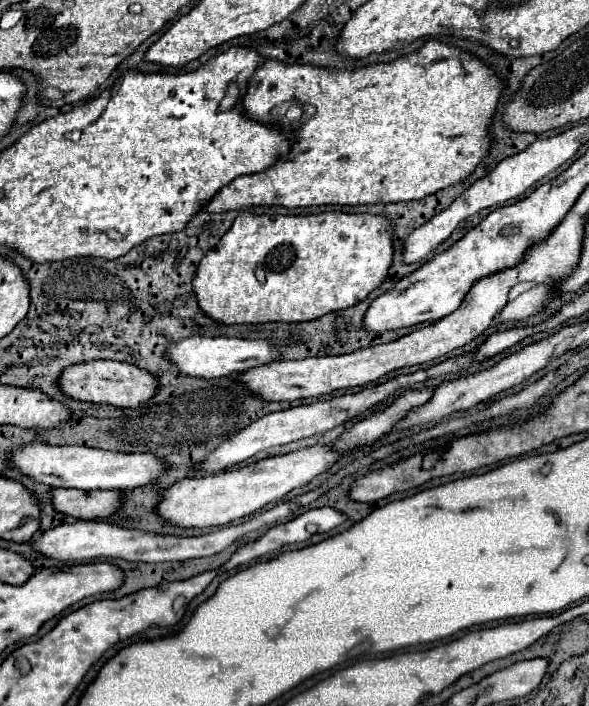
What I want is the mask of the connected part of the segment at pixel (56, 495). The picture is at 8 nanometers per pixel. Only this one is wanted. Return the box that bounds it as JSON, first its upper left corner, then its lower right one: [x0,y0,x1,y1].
[51,489,121,519]

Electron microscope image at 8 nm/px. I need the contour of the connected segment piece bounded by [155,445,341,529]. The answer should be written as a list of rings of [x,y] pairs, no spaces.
[[[313,445],[313,447],[297,449],[287,455],[269,457],[241,469],[231,469],[231,471],[223,471],[223,473],[215,473],[199,479],[185,477],[163,491],[155,511],[163,521],[181,529],[221,527],[235,519],[247,517],[263,509],[267,503],[281,499],[295,487],[309,483],[313,477],[327,471],[339,457],[341,455],[337,455],[331,445]]]

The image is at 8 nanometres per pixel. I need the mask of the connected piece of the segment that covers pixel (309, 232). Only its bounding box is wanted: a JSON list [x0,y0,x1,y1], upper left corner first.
[193,211,393,325]

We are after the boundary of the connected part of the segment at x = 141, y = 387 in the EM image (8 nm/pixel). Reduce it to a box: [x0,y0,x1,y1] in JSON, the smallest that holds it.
[57,361,157,407]

